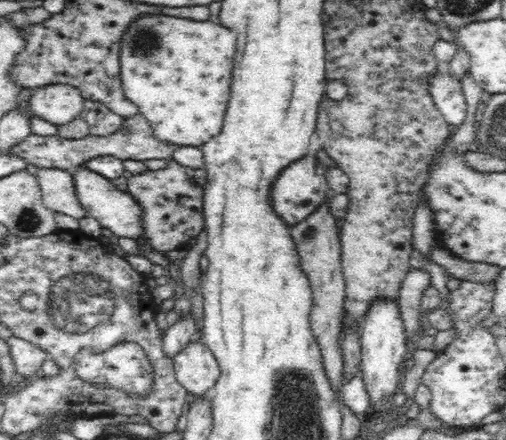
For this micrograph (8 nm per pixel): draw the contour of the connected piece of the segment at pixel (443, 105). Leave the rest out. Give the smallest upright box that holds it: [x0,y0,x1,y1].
[432,63,468,130]

